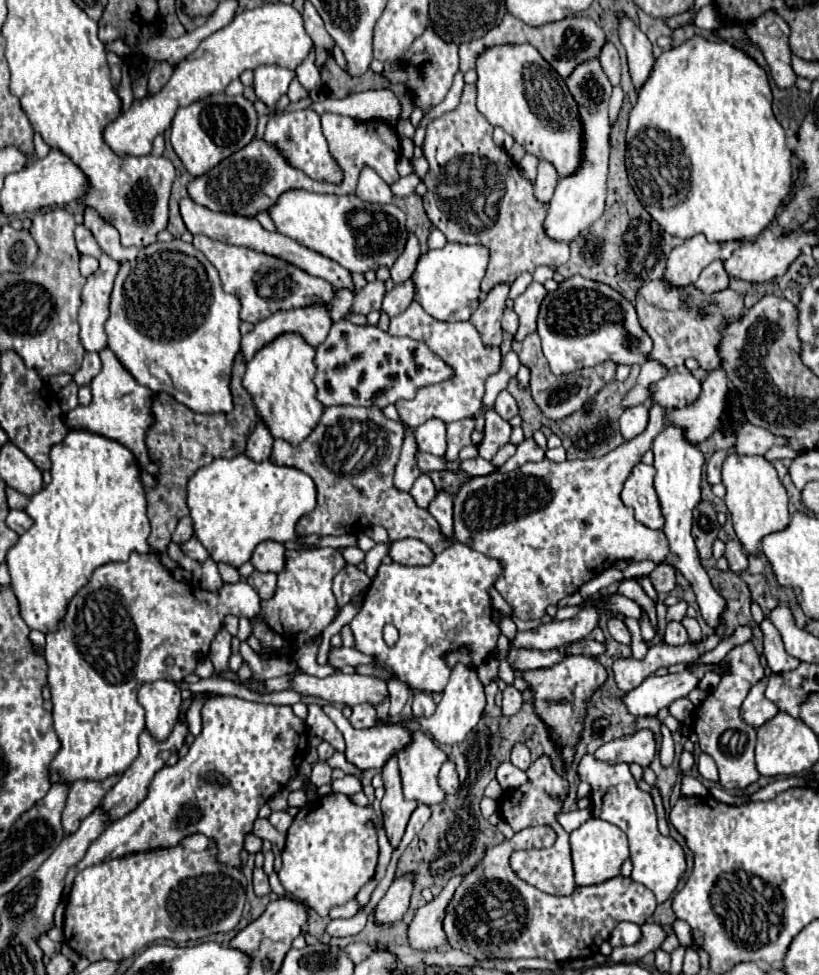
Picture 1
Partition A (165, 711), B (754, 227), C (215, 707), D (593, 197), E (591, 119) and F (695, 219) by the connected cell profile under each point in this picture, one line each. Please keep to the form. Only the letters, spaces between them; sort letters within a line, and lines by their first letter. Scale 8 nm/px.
A
B F
C
D E

